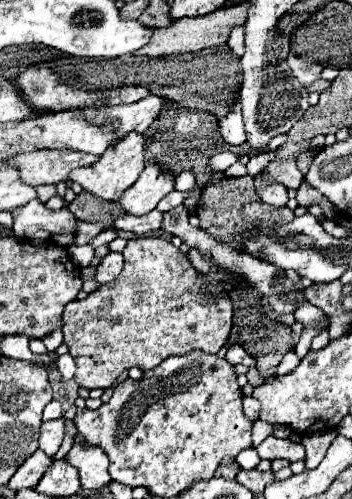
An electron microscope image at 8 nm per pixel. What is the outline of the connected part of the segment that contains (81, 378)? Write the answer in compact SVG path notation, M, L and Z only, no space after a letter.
M164 238L128 240L124 268L116 280L102 284L84 300L72 300L62 314L64 344L76 360L76 384L80 388L108 388L122 370L140 366L156 368L168 356L192 350L216 354L232 328L232 304L224 298L224 310L200 292L190 260Z

